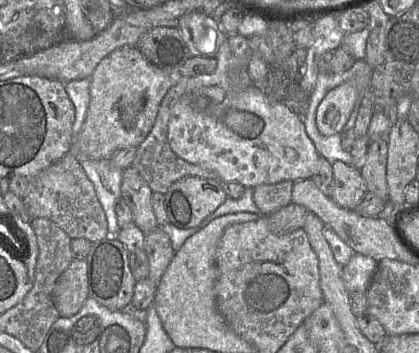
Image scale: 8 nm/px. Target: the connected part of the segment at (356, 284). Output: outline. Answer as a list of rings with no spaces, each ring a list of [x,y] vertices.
[[[354,253],[343,267],[343,280],[349,294],[367,292],[377,267],[378,261],[374,258]]]

